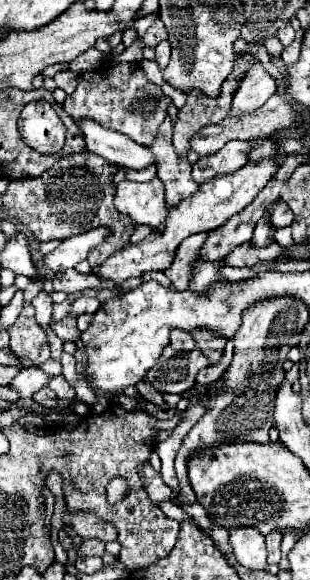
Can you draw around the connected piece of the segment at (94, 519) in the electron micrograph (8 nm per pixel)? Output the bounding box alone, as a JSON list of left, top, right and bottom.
[63,511,117,543]

